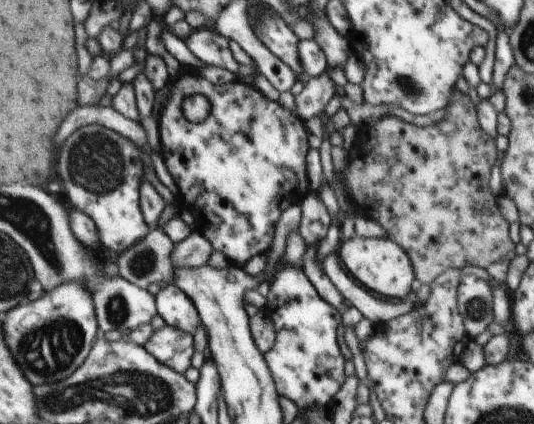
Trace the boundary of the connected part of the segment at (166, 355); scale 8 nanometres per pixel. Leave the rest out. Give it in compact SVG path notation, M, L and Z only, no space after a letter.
M167 324L155 330L143 347L159 363L181 375L191 367L191 357L195 351L194 337L190 333Z

